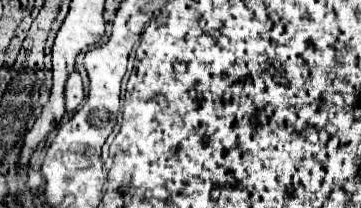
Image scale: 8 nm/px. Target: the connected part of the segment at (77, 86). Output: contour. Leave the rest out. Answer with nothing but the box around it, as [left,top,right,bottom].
[65,71,83,111]

